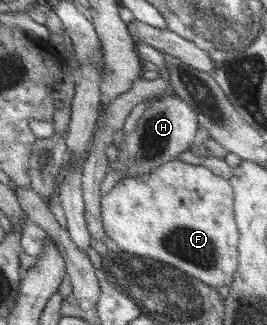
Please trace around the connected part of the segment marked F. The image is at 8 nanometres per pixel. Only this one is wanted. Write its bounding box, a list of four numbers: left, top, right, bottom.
[102,160,238,287]

